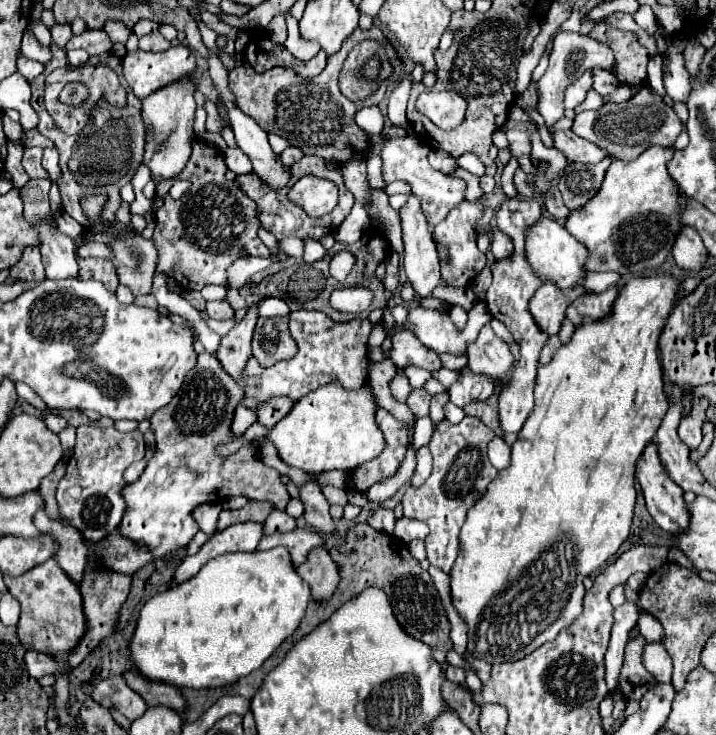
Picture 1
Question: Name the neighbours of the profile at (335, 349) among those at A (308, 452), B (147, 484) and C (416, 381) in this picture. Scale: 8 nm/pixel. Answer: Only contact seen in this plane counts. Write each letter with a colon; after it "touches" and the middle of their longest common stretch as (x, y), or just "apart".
A: touches (330, 384)
B: touches (243, 392)
C: apart

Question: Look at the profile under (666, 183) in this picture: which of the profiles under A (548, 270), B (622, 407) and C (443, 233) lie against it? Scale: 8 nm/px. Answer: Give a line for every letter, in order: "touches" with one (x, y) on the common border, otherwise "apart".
A: touches (580, 243)
B: touches (634, 275)
C: apart

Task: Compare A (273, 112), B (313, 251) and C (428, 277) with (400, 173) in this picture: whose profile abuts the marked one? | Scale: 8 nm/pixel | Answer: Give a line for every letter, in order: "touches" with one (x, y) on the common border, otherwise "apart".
A: touches (369, 143)
B: apart
C: touches (421, 209)

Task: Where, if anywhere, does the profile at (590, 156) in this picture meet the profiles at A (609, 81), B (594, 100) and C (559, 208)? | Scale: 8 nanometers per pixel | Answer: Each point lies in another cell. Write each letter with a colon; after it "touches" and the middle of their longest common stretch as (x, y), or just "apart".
A: apart
B: apart
C: apart

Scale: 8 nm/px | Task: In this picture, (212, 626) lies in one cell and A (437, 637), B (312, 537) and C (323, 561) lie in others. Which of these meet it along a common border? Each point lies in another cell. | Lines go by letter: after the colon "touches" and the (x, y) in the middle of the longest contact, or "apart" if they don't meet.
A: touches (260, 666)
B: touches (285, 548)
C: touches (304, 581)

